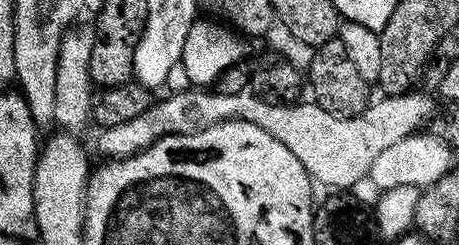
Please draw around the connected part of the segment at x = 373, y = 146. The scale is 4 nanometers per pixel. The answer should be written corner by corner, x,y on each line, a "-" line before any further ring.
213,89
173,91
166,94
165,99
157,98
131,121
103,128
96,139
96,147
108,155
104,157
109,160
127,159
167,135
185,135
227,119
241,119
258,125
258,129
266,129
270,137
282,141
282,145
302,161
317,184
332,187
328,189
352,189
363,175
365,178
371,172
382,149
390,149
390,145
417,134
436,115
437,100
432,100
433,96
423,90
416,90
409,89
402,95
384,95
377,103
376,100
369,102
368,108
354,117
331,115
314,101
268,104
253,93
230,96

